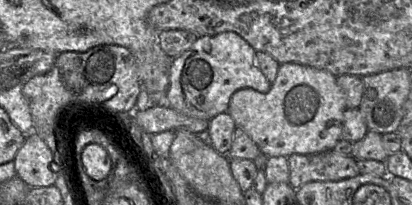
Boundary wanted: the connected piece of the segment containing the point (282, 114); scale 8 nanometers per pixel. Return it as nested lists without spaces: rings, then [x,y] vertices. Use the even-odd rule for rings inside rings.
[[[298,63],[280,64],[277,77],[267,93],[252,88],[239,89],[231,97],[228,112],[267,157],[288,157],[293,154],[310,155],[331,151],[342,138],[346,100],[337,84],[337,77],[326,70]]]

